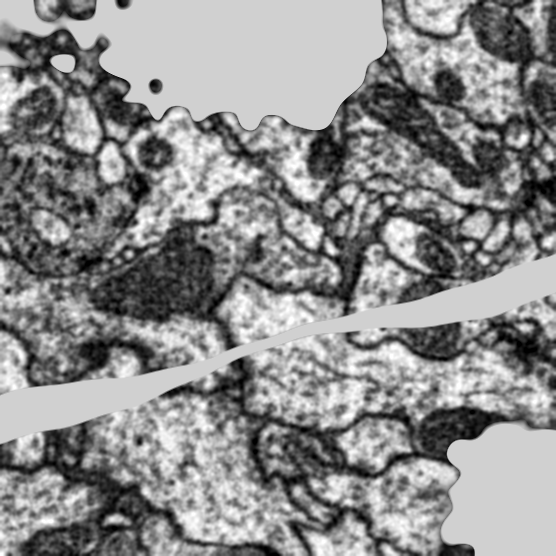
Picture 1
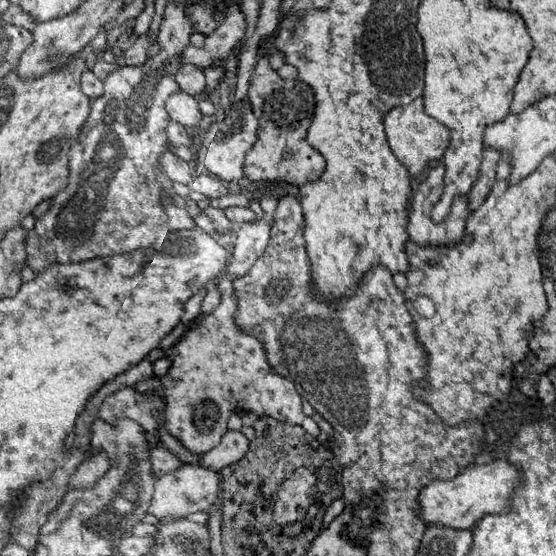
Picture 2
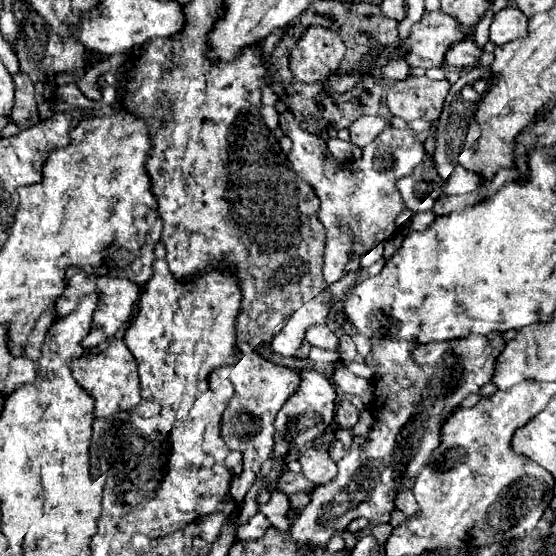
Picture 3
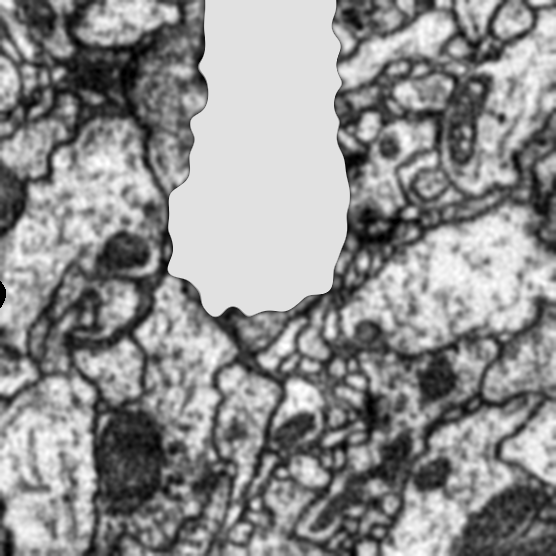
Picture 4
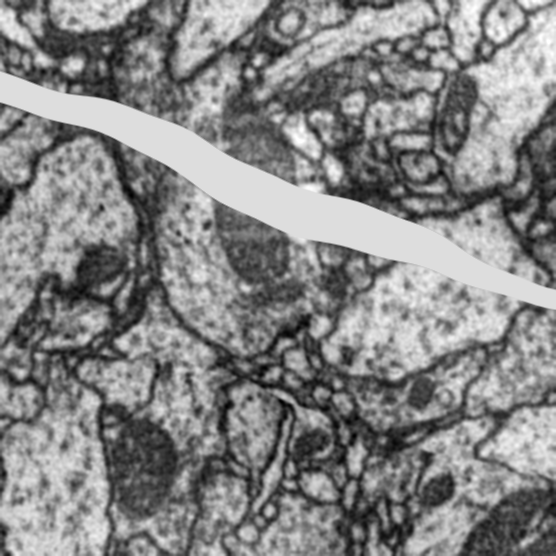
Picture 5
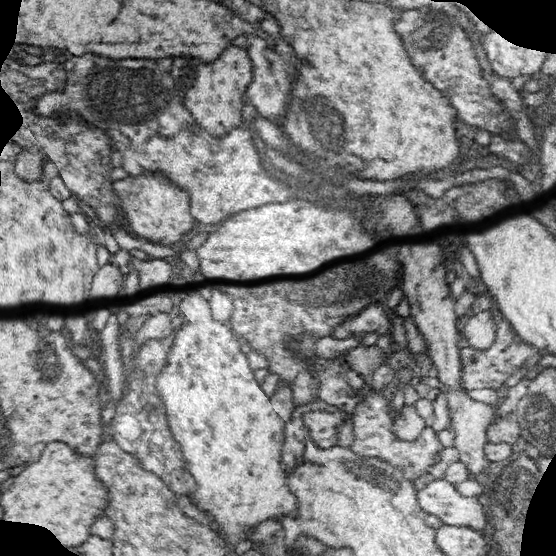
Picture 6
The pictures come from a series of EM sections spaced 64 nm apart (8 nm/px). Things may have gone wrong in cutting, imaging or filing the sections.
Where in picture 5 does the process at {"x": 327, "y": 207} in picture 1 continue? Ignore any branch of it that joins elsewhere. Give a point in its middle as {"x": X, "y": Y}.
{"x": 322, "y": 393}

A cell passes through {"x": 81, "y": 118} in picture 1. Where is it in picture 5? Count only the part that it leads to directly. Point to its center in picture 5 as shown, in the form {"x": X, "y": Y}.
{"x": 402, "y": 78}

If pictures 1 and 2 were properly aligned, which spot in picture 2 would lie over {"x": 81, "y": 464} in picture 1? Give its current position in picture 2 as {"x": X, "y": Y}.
{"x": 492, "y": 431}

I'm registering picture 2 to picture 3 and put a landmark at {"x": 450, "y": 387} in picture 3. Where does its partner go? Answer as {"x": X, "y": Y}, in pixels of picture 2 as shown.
{"x": 71, "y": 212}

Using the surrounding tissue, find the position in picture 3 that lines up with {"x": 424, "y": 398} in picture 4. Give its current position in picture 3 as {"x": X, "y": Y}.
{"x": 432, "y": 390}

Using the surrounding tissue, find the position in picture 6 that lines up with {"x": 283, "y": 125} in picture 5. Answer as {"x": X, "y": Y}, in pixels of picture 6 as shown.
{"x": 386, "y": 312}

